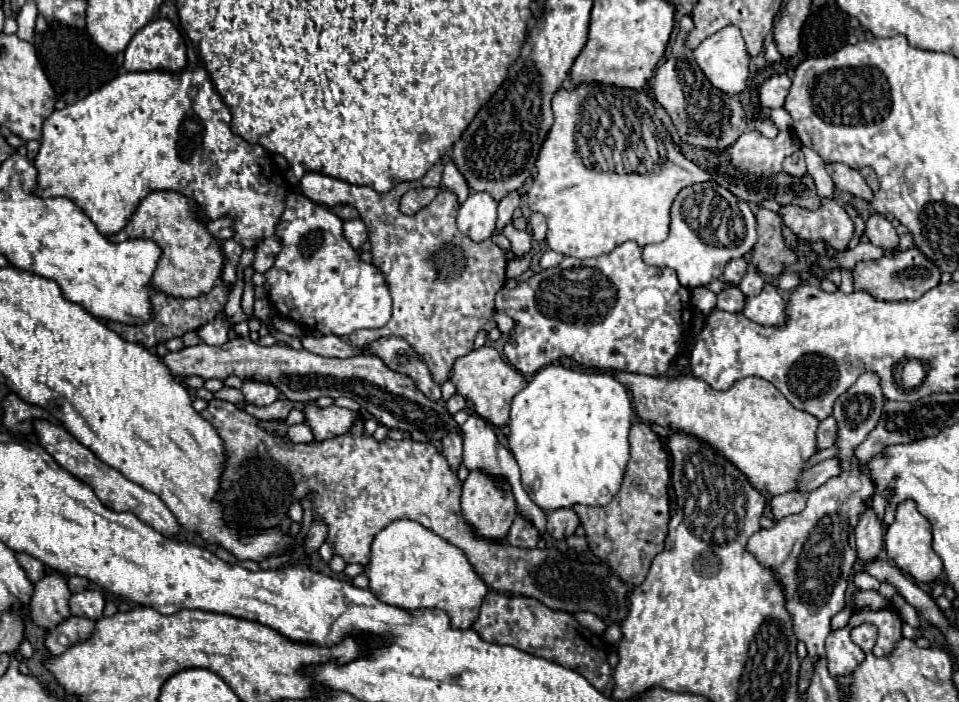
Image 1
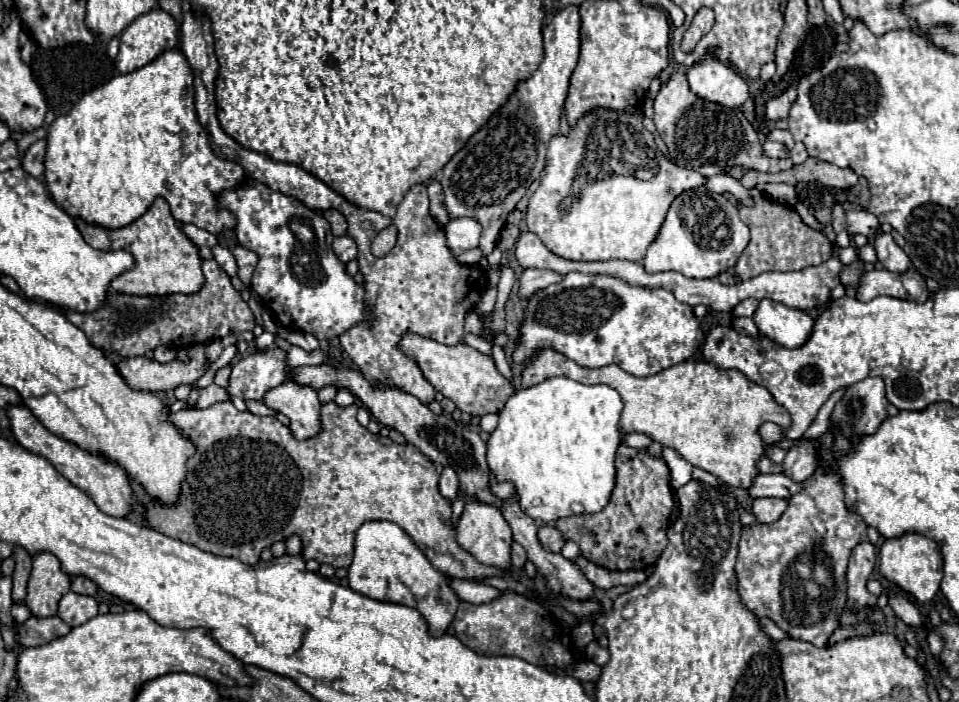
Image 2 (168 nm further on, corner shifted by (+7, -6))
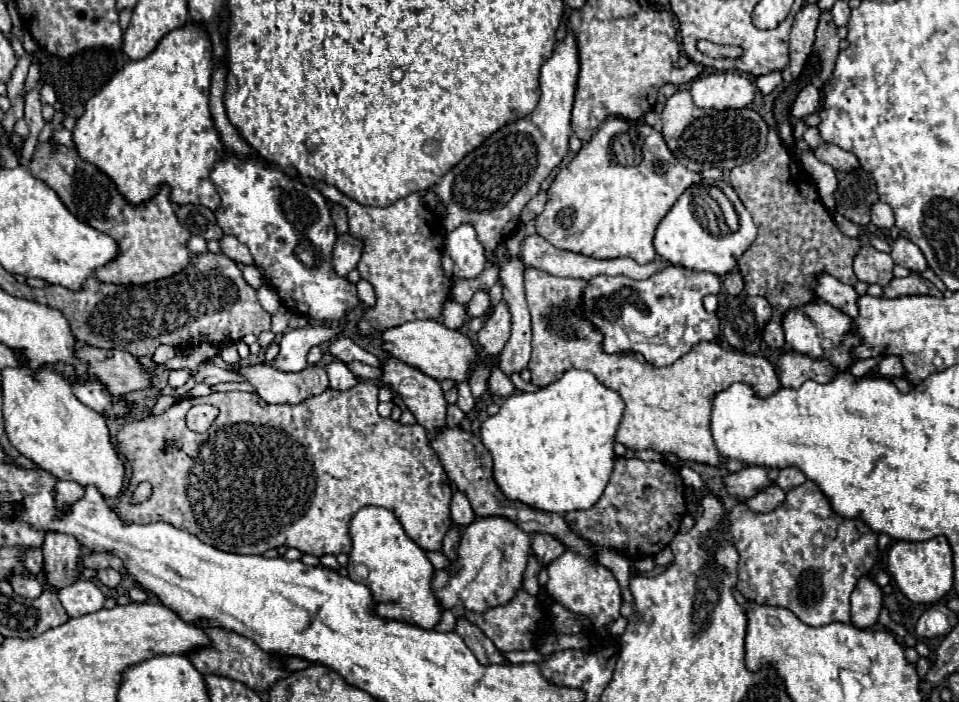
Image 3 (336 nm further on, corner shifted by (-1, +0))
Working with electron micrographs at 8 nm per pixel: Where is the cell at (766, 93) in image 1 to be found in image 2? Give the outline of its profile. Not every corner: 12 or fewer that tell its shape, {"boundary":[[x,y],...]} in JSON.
{"boundary":[[795,86],[767,102],[769,120],[787,118],[797,98]]}

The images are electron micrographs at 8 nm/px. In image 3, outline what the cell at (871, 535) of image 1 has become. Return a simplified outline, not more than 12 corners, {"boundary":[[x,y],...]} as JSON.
{"boundary":[[863,576],[851,594],[857,628],[877,622],[881,588]]}

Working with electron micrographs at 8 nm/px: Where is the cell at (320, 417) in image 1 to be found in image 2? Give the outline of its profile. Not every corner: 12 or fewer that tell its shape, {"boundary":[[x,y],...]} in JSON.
{"boundary":[[287,380],[265,392],[265,406],[291,420],[291,432],[319,432],[317,390]]}

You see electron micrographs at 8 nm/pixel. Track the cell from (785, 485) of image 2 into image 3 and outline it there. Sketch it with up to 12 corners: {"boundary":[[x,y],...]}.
{"boundary":[[749,466],[723,478],[729,494],[747,500],[775,484],[765,468]]}

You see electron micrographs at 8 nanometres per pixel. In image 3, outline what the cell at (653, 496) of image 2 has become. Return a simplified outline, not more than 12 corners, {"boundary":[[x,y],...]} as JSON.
{"boundary":[[617,456],[567,526],[635,562],[679,532],[683,480],[669,462]]}

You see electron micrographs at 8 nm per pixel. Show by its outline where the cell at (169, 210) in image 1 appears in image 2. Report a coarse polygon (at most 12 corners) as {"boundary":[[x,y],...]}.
{"boundary":[[165,198],[123,228],[73,218],[99,250],[133,254],[111,290],[193,294],[197,246]]}

